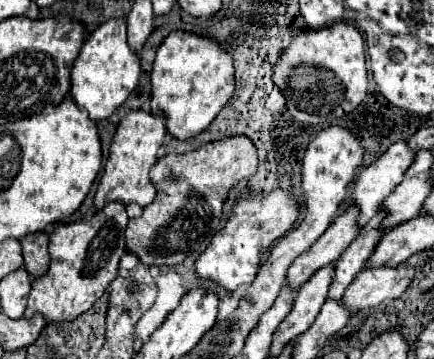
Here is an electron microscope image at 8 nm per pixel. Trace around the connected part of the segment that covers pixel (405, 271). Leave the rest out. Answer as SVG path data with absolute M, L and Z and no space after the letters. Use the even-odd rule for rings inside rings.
M405 263L397 267L365 267L345 289L345 307L349 307L351 313L357 313L359 309L377 307L383 301L397 299L409 287L413 277L415 267L407 267Z

